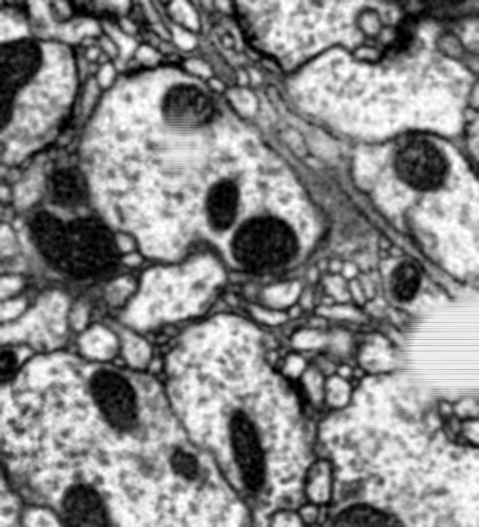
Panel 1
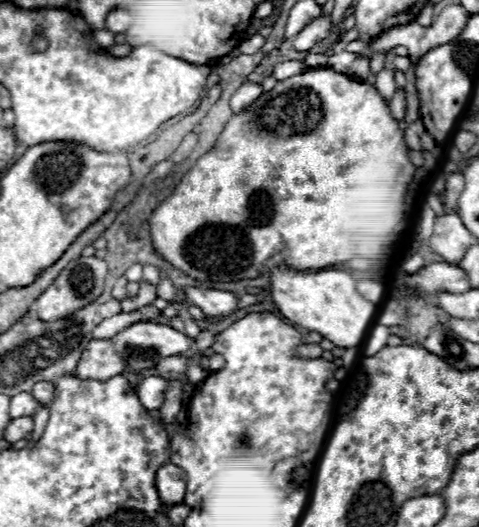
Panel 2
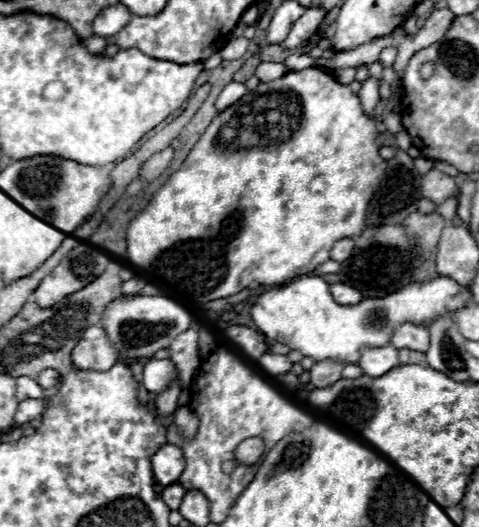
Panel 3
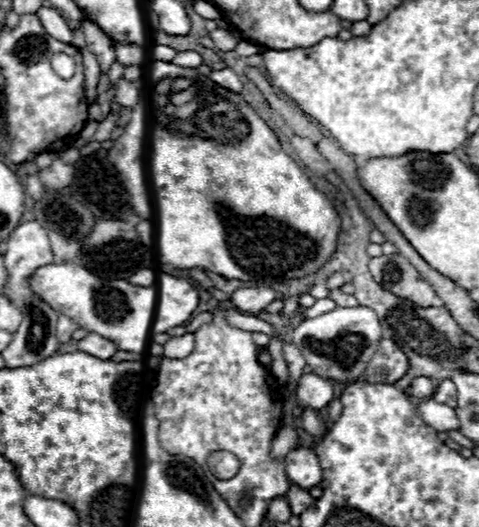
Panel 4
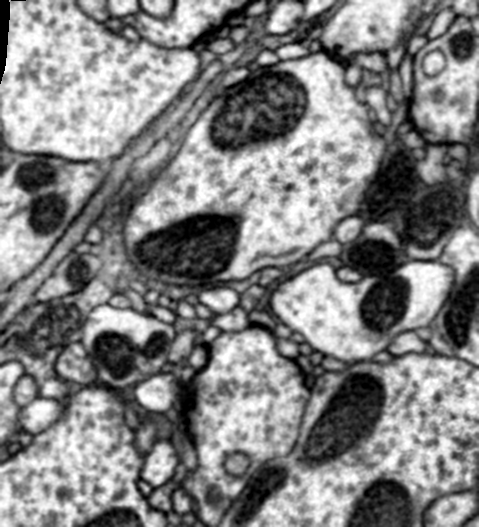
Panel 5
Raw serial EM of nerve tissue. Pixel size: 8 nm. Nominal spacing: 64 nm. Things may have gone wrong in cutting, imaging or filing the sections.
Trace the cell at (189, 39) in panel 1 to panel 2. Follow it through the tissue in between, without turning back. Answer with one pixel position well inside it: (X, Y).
(315, 33)

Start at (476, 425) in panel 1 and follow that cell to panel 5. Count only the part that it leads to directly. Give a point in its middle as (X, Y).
(38, 416)

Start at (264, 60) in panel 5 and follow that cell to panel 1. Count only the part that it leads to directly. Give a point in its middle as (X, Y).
(200, 69)

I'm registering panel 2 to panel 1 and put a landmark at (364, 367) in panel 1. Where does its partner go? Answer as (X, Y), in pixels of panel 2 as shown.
(123, 370)

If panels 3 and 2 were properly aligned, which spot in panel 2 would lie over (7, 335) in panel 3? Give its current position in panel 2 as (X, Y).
(9, 345)

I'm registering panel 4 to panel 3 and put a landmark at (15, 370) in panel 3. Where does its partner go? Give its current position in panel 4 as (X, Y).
(460, 378)

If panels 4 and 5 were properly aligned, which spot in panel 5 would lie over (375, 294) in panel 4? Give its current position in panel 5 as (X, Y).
(93, 294)

